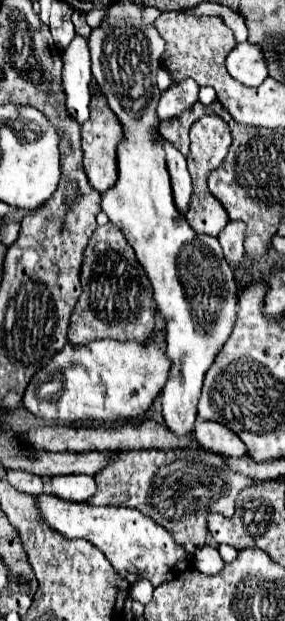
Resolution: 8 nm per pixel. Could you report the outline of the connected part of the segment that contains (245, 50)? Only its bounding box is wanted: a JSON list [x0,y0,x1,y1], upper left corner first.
[227,43,267,87]

